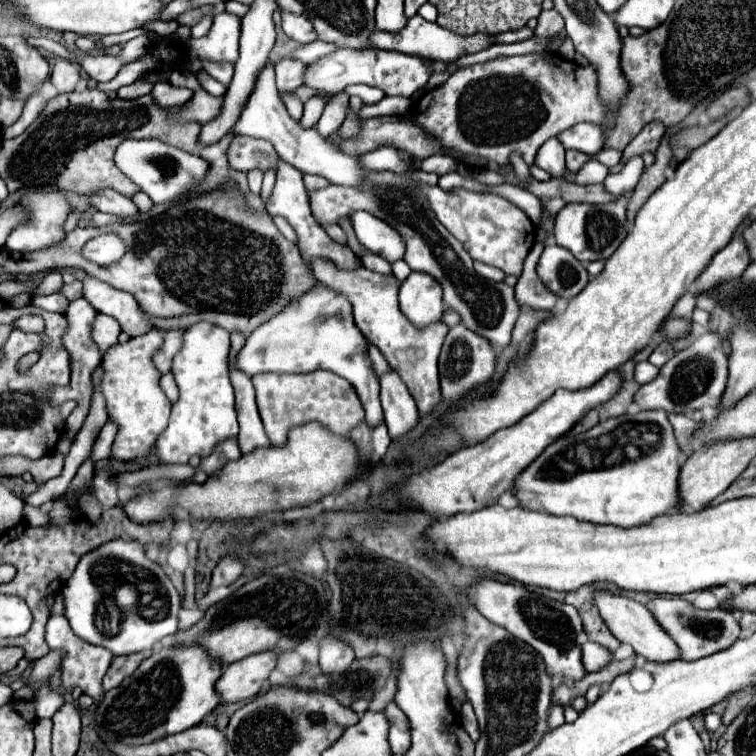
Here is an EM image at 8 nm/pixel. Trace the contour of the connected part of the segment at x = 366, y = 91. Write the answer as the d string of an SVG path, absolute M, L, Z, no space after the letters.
M350 85L350 87L346 87L344 89L348 95L358 95L364 103L368 103L368 105L372 105L372 103L378 103L382 97L384 97L384 93L380 91L380 89L374 89L374 87L370 87L370 85Z

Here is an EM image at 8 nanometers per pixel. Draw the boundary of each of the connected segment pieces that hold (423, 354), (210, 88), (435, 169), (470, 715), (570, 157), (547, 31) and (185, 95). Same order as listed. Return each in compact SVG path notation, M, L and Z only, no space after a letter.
M314 261L314 277L320 279L320 283L328 285L330 289L340 289L346 293L346 297L352 303L354 311L354 321L356 327L362 331L362 335L380 349L384 359L390 363L392 369L398 371L402 381L406 383L408 391L412 393L418 411L430 413L434 405L440 401L440 383L438 383L438 355L442 341L448 333L448 325L444 321L436 321L424 329L414 327L400 311L398 307L398 291L400 291L400 281L394 275L382 275L374 273L366 267L356 269L354 273L340 271L328 261Z
M202 69L202 75L196 75L196 79L198 79L198 83L200 83L208 93L212 93L212 95L222 95L222 93L226 91L226 87L224 87L220 81L216 81L214 77L210 77L204 69Z
M432 155L420 163L422 171L436 173L440 177L450 173L450 171L456 171L456 167L458 167L458 161L454 157L448 157L448 155Z
M464 703L460 713L462 713L462 727L468 731L468 735L472 737L472 741L478 741L480 731L478 731L478 721L476 721L476 715L474 715L472 705L470 703Z
M568 149L568 151L566 151L566 167L568 167L568 171L572 171L572 173L576 173L576 171L580 169L580 165L584 165L588 159L590 159L590 157L586 157L586 155L580 153L580 151L574 151L574 149Z
M550 9L550 11L542 11L538 17L538 27L534 29L536 37L550 37L550 35L558 35L564 29L564 21L560 17L558 11Z
M170 83L166 85L154 85L152 89L152 97L158 105L162 107L174 107L174 105L182 105L182 101L188 101L194 95L192 89L182 89L182 87L172 87Z

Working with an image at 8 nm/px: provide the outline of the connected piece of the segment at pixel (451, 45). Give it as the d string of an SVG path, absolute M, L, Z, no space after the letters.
M414 15L412 19L408 19L406 27L396 31L396 33L376 29L370 35L370 43L374 47L378 47L378 49L392 49L392 51L402 51L402 53L418 53L418 55L434 59L434 61L456 61L462 55L470 55L470 53L478 53L478 51L488 49L494 43L494 35L490 35L490 33L458 35L458 33L452 33L450 29L444 29L444 27L440 27L436 23L424 21L422 17Z

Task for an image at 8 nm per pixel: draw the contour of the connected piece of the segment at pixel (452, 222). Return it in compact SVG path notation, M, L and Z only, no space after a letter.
M426 187L426 197L438 221L466 247L474 261L496 265L506 275L520 275L522 263L536 241L536 227L522 209L494 193L474 193L466 189L442 191Z

